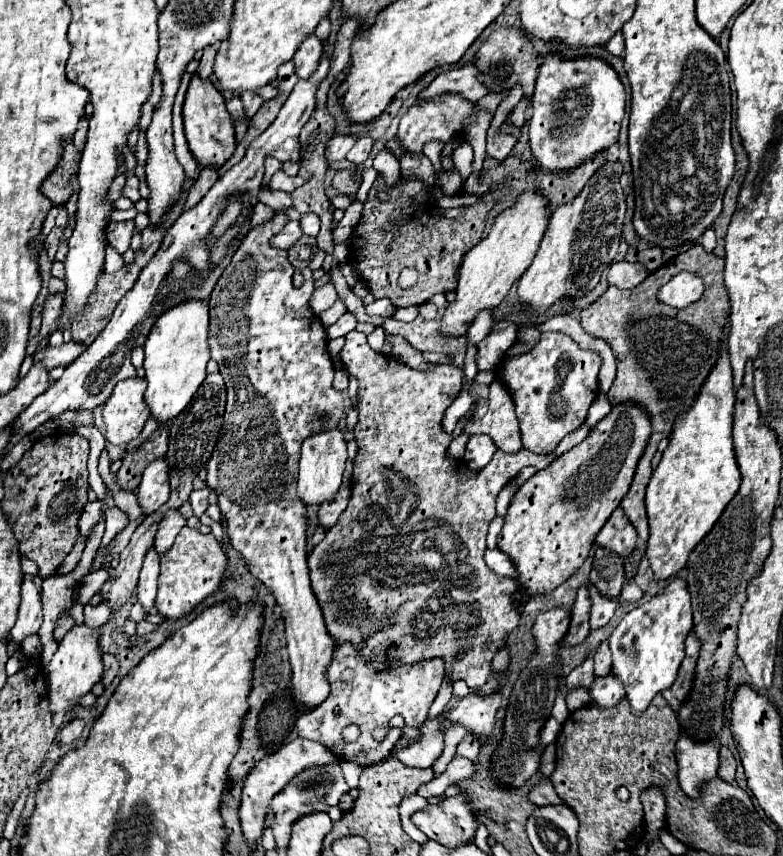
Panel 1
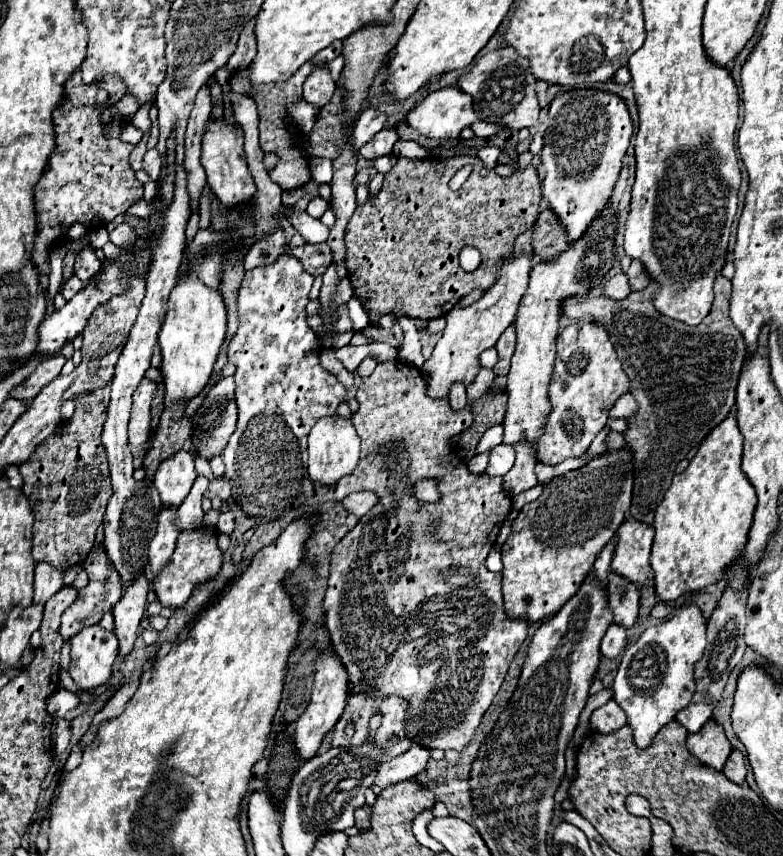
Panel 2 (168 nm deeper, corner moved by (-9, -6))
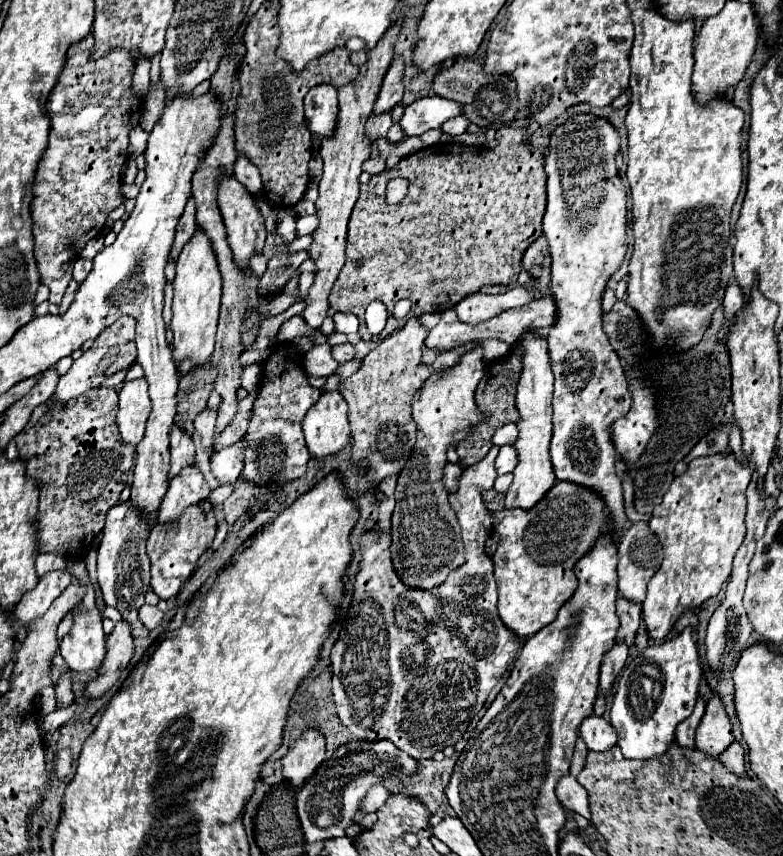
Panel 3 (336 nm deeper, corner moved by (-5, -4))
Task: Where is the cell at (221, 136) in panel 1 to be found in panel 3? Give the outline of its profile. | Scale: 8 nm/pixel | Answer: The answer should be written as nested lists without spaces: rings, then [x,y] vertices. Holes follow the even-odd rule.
[[[221,175],[221,179],[223,181],[219,181],[219,209],[227,227],[227,241],[233,251],[233,261],[241,267],[241,271],[245,271],[249,267],[249,259],[255,253],[263,253],[263,245],[267,237],[263,217],[255,205],[253,195],[235,177]]]

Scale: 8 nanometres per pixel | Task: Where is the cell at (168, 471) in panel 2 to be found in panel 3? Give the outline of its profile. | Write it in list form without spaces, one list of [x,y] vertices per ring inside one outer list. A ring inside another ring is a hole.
[[[173,427],[171,431],[171,471],[169,479],[179,475],[179,471],[195,461],[195,443],[187,431],[181,427]]]

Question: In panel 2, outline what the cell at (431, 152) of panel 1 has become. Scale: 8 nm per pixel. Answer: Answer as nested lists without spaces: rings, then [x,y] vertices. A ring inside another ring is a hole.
[[[457,85],[429,93],[409,115],[407,123],[431,139],[459,139],[463,127],[477,121],[473,101]]]

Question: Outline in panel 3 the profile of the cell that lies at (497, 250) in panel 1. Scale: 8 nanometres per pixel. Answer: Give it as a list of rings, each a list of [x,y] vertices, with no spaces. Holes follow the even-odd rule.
[[[473,349],[467,355],[461,357],[459,365],[455,365],[451,371],[445,371],[443,375],[433,373],[427,383],[417,391],[413,399],[413,421],[417,425],[417,441],[413,447],[411,457],[407,459],[407,465],[403,467],[395,491],[395,511],[393,511],[393,527],[391,527],[391,559],[395,573],[399,573],[399,579],[405,585],[417,587],[417,589],[431,589],[439,587],[447,575],[465,561],[463,553],[463,541],[461,541],[461,527],[455,517],[455,511],[449,505],[449,491],[443,485],[443,467],[449,463],[447,461],[447,449],[451,445],[459,445],[461,441],[467,439],[467,435],[489,415],[483,415],[479,407],[475,405],[475,389],[483,377],[483,361],[481,361],[481,349]]]

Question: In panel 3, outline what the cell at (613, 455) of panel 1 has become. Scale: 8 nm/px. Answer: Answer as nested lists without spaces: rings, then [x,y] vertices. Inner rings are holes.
[[[555,483],[529,511],[503,509],[493,513],[493,527],[501,537],[493,555],[499,589],[497,611],[507,629],[517,637],[531,637],[555,621],[559,609],[577,589],[573,565],[603,535],[607,517],[603,499],[575,483]]]

